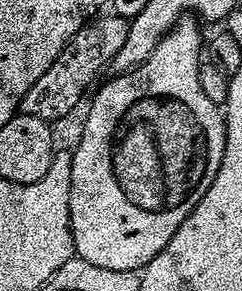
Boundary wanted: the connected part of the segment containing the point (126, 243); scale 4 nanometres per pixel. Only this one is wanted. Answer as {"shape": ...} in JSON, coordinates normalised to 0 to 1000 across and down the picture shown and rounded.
{"shape":[[[756,55],[740,62],[736,79],[690,117],[674,117],[645,151],[645,165],[628,165],[620,189],[562,237],[533,241],[521,254],[442,265],[384,313],[384,323],[393,320],[388,340],[380,340],[384,323],[368,340],[368,351],[376,347],[372,381],[355,392],[339,464],[326,467],[322,491],[298,502],[298,646],[281,674],[289,794],[306,828],[306,866],[318,883],[364,893],[364,907],[397,907],[409,921],[463,921],[467,928],[583,931],[591,914],[620,904],[628,880],[657,873],[678,852],[678,838],[694,838],[694,825],[711,825],[727,784],[744,784],[744,770],[760,770],[760,756],[793,729],[793,715],[810,715],[826,674],[843,674],[843,660],[860,660],[860,632],[876,632],[876,619],[909,577],[909,550],[926,536],[926,495],[934,491],[934,423],[905,354],[860,344],[860,330],[843,330],[843,302],[826,302],[818,230],[843,199],[843,117],[835,131],[835,103],[818,86],[826,76],[814,58]]]}

